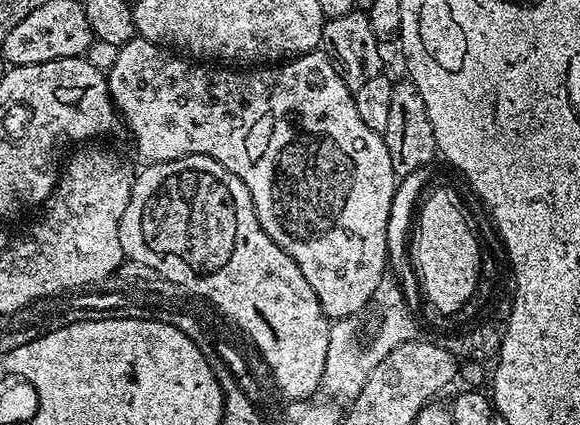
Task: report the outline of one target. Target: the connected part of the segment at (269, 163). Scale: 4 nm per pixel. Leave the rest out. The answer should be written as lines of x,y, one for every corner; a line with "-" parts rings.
314,50
296,58
286,59
276,66
257,66
252,70
234,70
229,66
213,66
213,106
195,108
195,110
201,110
201,112
213,110
213,152
210,157
215,158
227,170
231,170
231,174
235,174
245,183
264,232
303,270
303,276
307,278
307,282
311,282
311,290
315,290
325,315
335,320
356,317
356,312
376,294
385,272
387,276
389,250
387,222
399,177
391,166
391,154
385,145
384,135
375,130
367,130
367,125
359,118
359,110
355,110
353,93
349,91
343,78
339,78
333,61
324,51

